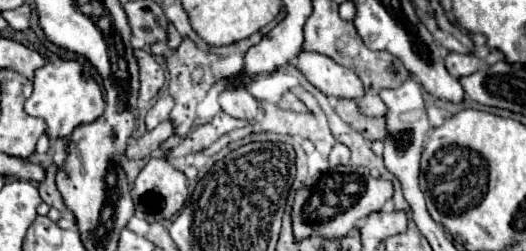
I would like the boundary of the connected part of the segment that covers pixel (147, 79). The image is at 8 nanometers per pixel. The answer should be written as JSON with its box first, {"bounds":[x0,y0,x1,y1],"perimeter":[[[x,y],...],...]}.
{"bounds":[133,50,165,102],"perimeter":[[[135,50],[133,54],[139,64],[139,82],[141,82],[139,100],[149,102],[161,90],[161,86],[165,82],[165,74],[153,54],[149,54],[145,50]]]}

